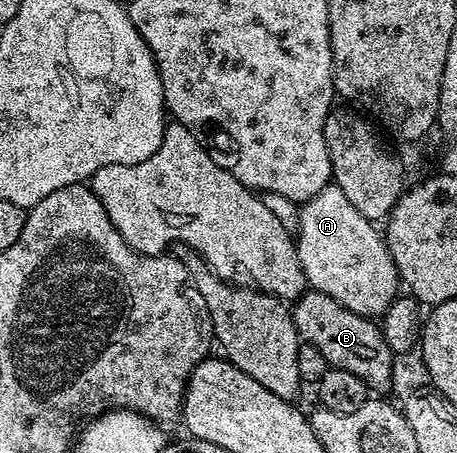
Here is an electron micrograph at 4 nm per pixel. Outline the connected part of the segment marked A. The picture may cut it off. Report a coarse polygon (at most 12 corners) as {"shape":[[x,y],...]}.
{"shape":[[332,182],[301,205],[306,283],[381,318],[400,281],[383,233]]}

